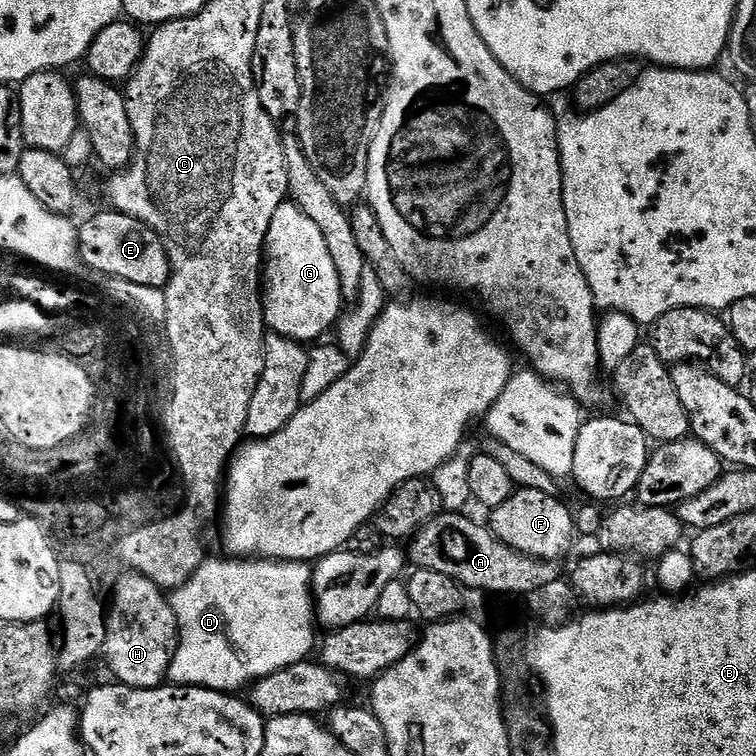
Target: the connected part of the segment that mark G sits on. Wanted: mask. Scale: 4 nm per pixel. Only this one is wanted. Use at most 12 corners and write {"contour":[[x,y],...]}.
{"contour":[[297,204],[264,239],[265,329],[319,341],[342,315],[326,238]]}

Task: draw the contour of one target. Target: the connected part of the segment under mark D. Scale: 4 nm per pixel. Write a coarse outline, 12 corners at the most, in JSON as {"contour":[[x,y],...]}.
{"contour":[[206,558],[176,686],[239,693],[318,644],[312,568]]}

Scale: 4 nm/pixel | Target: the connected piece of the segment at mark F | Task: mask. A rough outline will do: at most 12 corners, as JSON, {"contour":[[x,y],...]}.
{"contour":[[521,488],[491,509],[506,546],[563,561],[577,531],[556,494]]}

